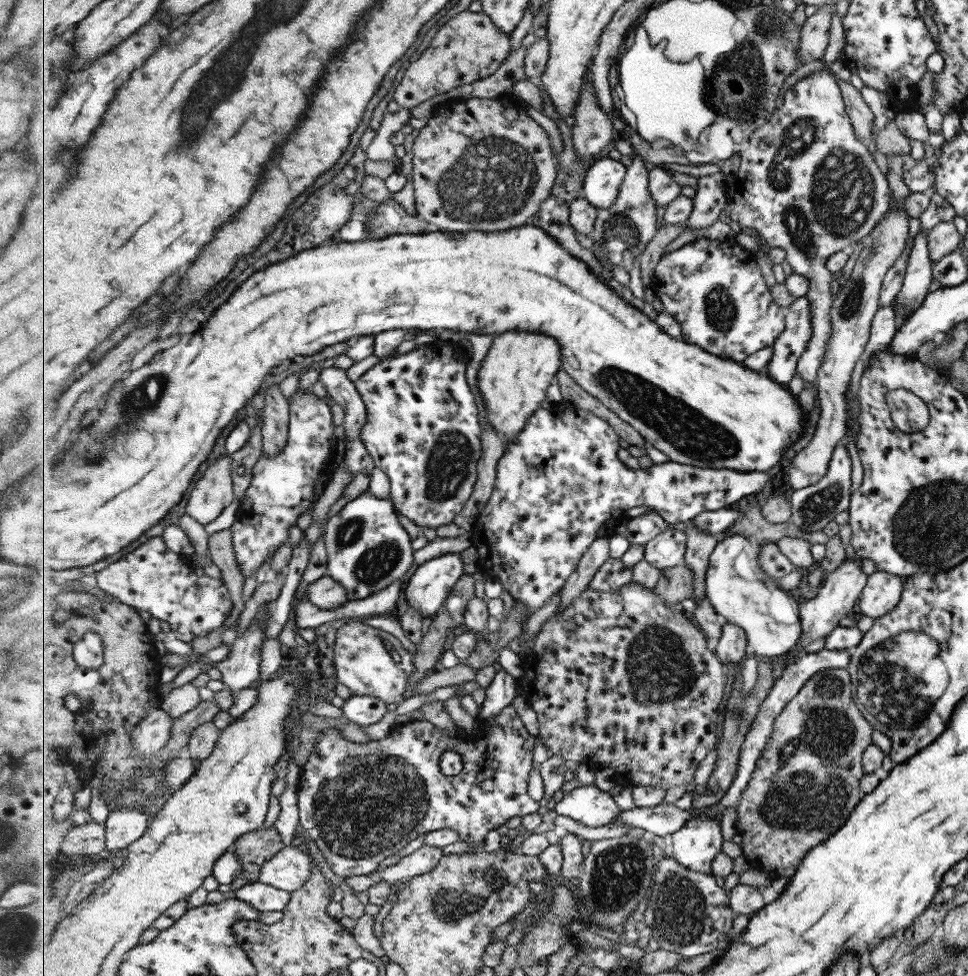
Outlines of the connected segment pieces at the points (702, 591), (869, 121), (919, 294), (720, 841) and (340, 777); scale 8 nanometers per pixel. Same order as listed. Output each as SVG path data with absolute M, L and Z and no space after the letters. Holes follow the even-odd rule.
M696 522L688 523L689 551L685 564L694 570L696 583L694 583L693 600L696 602L696 606L700 606L702 600L706 600L706 596L708 596L706 578L711 565L711 556L719 544L720 538L708 535L697 527Z
M836 77L836 83L841 88L842 95L845 96L846 108L850 120L853 122L854 132L857 133L858 140L866 142L872 141L872 128L874 128L874 115L862 96L860 90L856 89L850 82Z
M922 226L914 239L911 250L903 288L892 304L899 328L905 324L912 312L916 311L914 305L920 307L933 289L934 263L929 257L927 235L922 232Z
M702 801L698 810L703 814L673 835L673 856L690 871L714 875L714 861L724 852L724 834L720 820L705 814L710 803Z
M514 705L508 706L500 716L498 720L494 722L494 726L481 727L482 732L479 734L481 738L474 739L468 737L464 732L460 733L458 737L452 737L444 732L444 728L438 728L433 722L426 720L414 720L406 724L400 724L393 729L393 732L383 740L373 741L370 743L358 743L349 742L340 732L338 728L328 728L325 731L325 736L316 744L315 754L312 754L308 758L306 763L306 772L304 776L300 777L300 782L302 782L302 792L300 792L300 808L302 808L302 824L310 830L312 838L318 842L318 846L322 848L322 854L326 858L331 869L335 872L338 879L344 878L348 880L350 878L370 875L376 873L380 864L398 854L400 850L404 850L410 842L414 842L420 834L430 834L431 832L452 828L454 830L458 829L460 832L460 840L471 843L472 850L469 852L474 852L483 848L486 844L486 836L492 832L492 830L498 830L500 826L504 826L508 820L512 818L523 817L534 815L538 813L538 810L542 808L542 804L530 796L530 774L534 771L535 762L535 747L537 746L538 737L532 736L526 728L526 724L522 722L518 710L514 708ZM452 751L458 751L459 755L463 757L463 762L465 763L465 770L458 774L457 776L449 776L444 773L442 766L445 764L445 759L448 754Z

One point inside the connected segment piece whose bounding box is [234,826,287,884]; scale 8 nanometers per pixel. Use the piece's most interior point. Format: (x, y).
(256, 849)

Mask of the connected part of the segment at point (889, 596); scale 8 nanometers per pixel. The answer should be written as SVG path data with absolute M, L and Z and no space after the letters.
M876 571L868 575L866 586L859 596L862 614L878 620L892 612L900 602L902 588L903 578L899 576Z

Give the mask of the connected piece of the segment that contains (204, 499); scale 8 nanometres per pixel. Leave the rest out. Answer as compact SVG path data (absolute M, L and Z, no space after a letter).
M222 454L196 484L187 513L205 525L218 520L237 498L233 474L233 456Z

